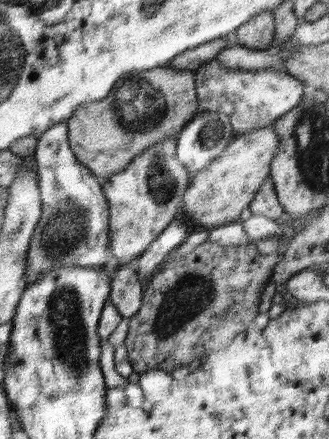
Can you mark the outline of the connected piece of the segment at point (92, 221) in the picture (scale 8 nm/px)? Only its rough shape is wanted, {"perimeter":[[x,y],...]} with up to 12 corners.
{"perimeter":[[66,122],[35,153],[41,217],[26,286],[64,266],[112,273],[108,201]]}

